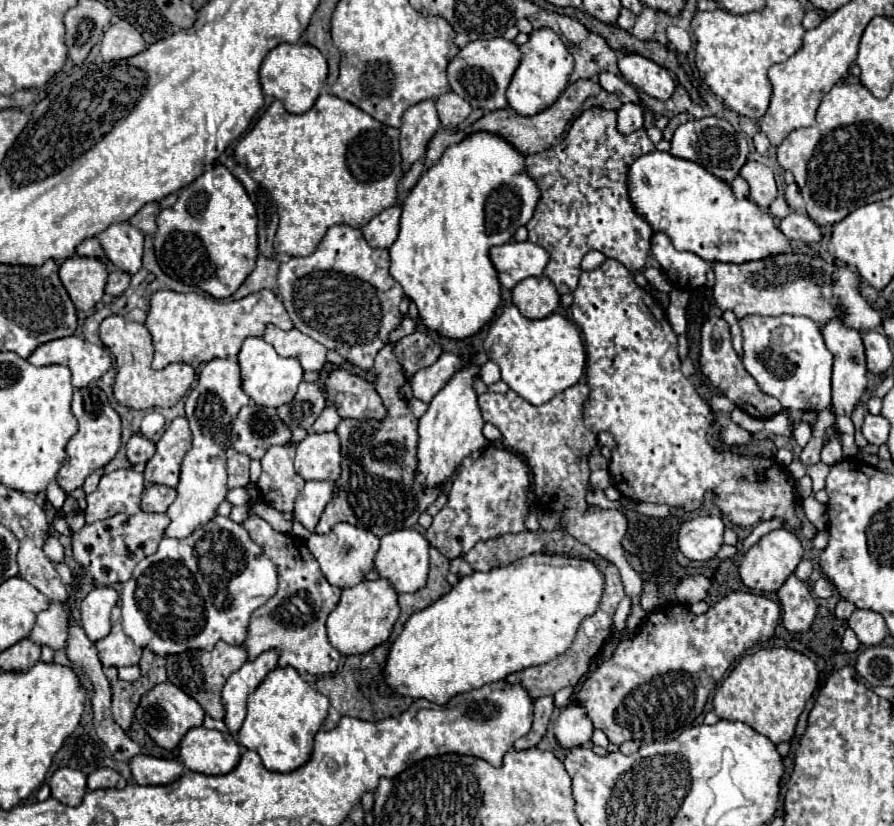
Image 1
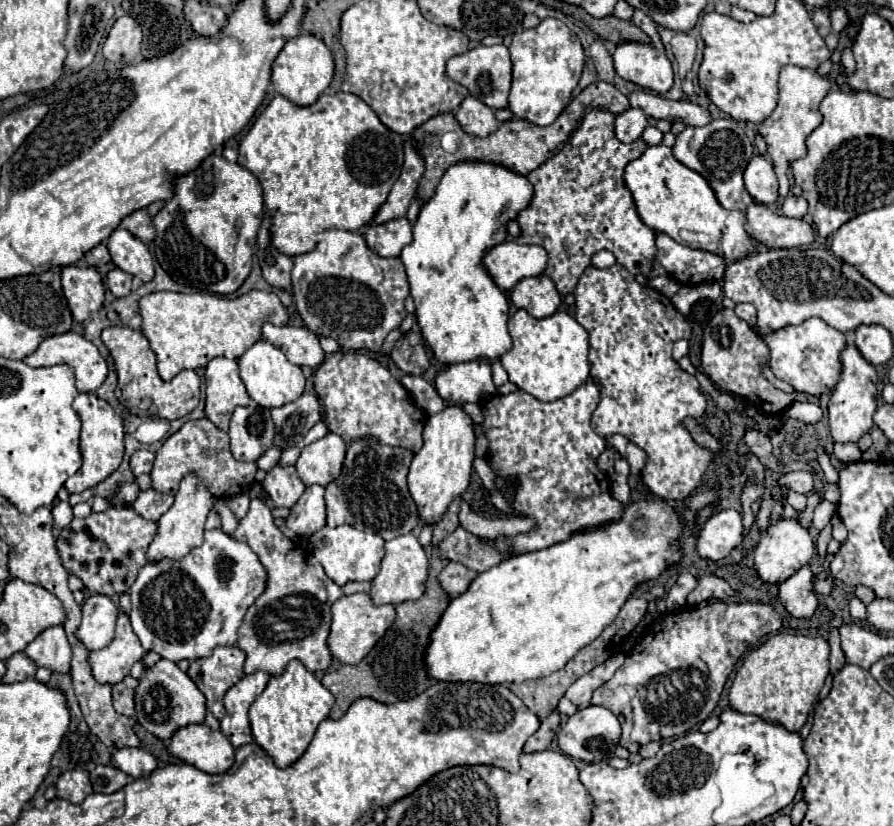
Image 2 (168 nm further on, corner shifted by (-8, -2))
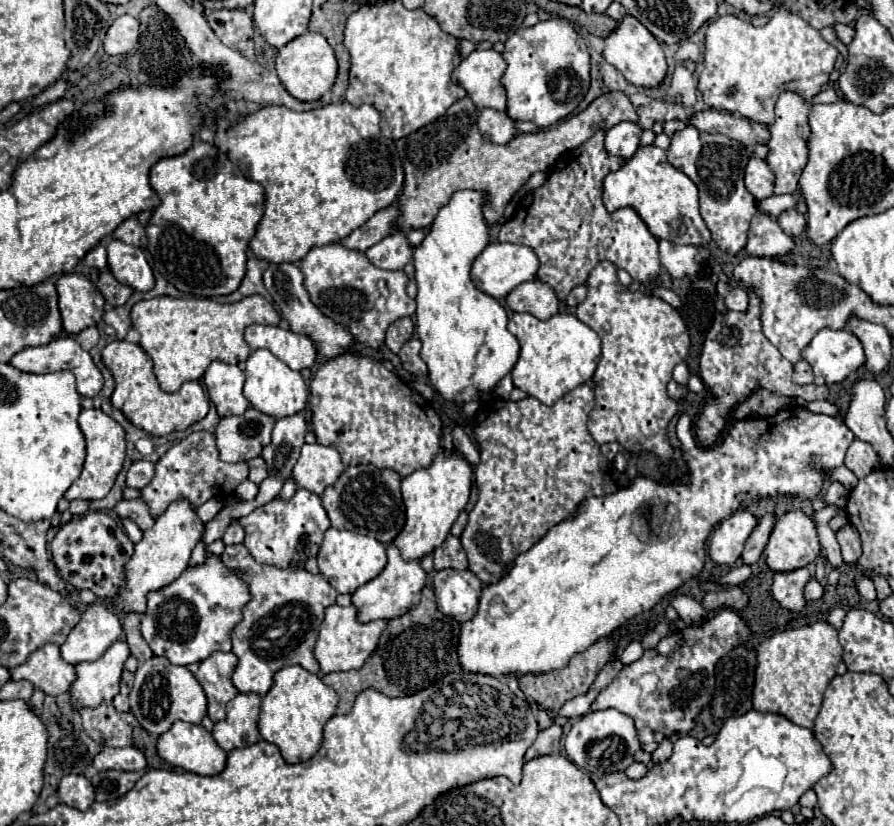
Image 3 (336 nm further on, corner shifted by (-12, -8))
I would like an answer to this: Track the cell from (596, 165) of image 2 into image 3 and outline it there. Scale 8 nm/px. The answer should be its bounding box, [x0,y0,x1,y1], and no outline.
[499,130,661,300]

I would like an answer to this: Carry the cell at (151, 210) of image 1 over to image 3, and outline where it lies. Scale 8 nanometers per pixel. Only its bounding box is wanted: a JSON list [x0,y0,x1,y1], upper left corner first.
[113,216,147,248]

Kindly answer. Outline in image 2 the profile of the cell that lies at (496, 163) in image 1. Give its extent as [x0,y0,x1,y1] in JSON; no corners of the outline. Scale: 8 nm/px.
[401,162,531,364]

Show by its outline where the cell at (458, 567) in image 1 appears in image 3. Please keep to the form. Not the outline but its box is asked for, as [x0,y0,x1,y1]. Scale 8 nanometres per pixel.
[435,570,483,622]

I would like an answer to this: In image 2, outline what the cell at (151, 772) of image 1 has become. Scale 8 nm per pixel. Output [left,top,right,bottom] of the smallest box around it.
[111,748,159,778]

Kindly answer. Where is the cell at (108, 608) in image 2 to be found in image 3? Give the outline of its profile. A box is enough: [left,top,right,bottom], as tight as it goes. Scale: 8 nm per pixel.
[61,602,121,664]

